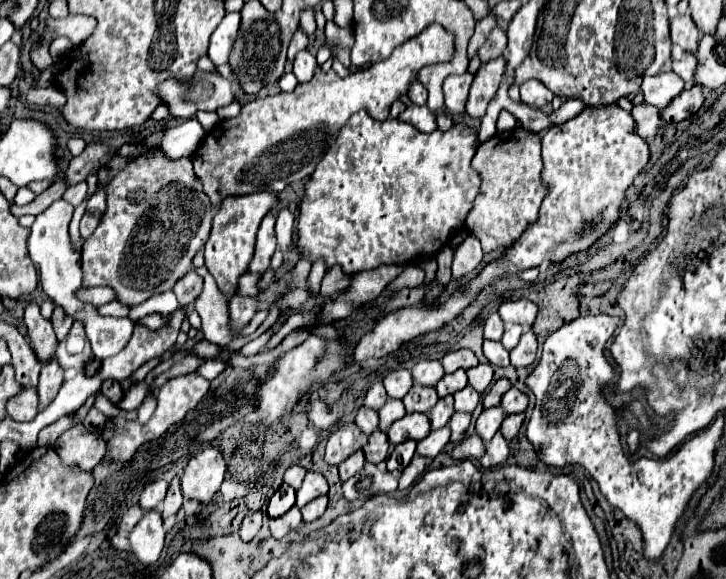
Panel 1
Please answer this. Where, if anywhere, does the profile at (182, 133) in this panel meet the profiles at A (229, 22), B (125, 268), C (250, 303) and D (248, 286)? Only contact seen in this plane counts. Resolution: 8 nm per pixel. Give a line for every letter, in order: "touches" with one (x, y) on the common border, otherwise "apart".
A: apart
B: touches (170, 156)
C: apart
D: apart

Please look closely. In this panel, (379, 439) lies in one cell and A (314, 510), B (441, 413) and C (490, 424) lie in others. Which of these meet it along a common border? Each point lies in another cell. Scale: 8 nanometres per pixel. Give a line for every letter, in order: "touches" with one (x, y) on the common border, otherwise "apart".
A: apart
B: apart
C: apart

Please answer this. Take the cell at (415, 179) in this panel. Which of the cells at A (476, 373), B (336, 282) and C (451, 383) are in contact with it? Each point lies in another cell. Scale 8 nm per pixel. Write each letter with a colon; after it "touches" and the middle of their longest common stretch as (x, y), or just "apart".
A: apart
B: touches (342, 269)
C: apart

